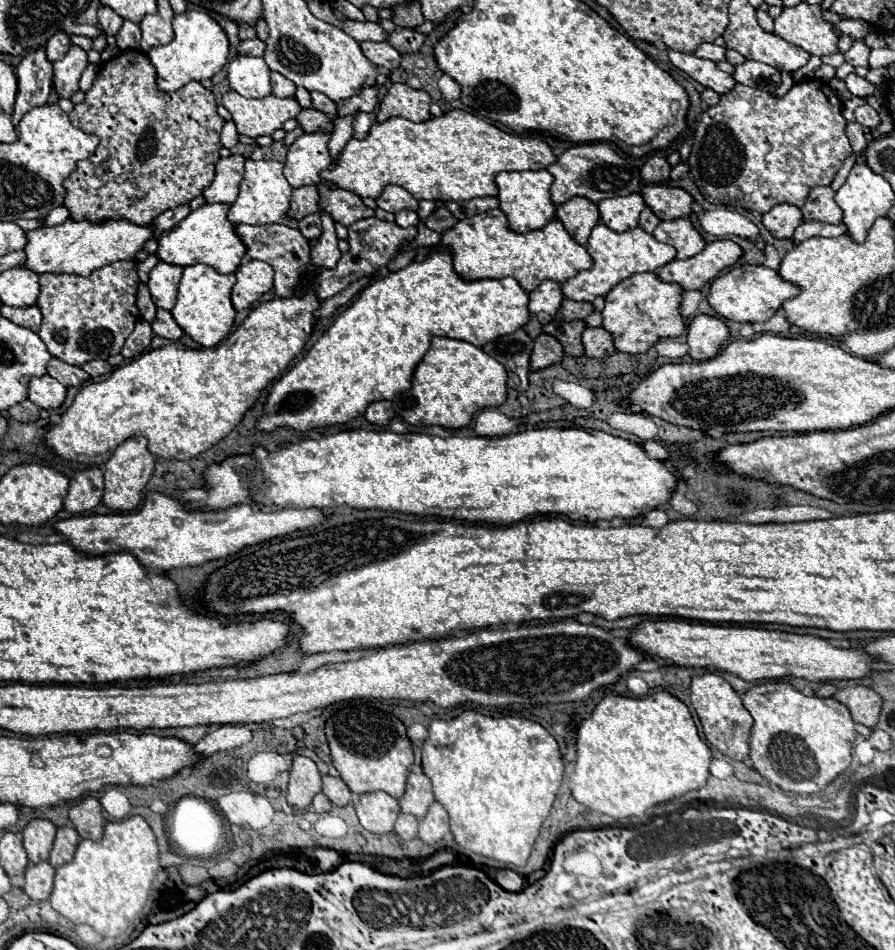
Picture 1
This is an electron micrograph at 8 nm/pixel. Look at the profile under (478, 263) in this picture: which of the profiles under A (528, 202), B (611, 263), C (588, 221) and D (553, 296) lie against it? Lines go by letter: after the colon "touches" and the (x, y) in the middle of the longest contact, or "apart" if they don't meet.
A: touches (518, 231)
B: touches (583, 270)
C: touches (568, 233)
D: touches (544, 281)

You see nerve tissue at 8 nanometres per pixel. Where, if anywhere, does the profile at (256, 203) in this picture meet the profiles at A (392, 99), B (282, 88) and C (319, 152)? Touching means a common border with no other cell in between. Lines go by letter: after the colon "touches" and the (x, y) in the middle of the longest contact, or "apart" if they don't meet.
A: apart
B: apart
C: touches (285, 178)

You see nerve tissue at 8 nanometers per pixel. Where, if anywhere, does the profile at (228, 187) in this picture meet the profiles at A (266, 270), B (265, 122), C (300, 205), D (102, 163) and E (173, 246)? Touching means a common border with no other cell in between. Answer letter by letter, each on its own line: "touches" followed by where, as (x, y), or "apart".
A: apart
B: apart
C: apart
D: touches (212, 177)
E: touches (218, 202)

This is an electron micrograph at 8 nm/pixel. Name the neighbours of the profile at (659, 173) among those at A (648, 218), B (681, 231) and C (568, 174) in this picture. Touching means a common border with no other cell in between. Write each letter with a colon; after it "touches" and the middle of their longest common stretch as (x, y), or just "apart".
A: apart
B: apart
C: touches (640, 176)

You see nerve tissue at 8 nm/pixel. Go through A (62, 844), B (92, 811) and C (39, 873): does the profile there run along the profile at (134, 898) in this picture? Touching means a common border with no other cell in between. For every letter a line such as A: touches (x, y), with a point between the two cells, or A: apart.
A: touches (72, 857)
B: touches (98, 839)
C: touches (53, 882)

